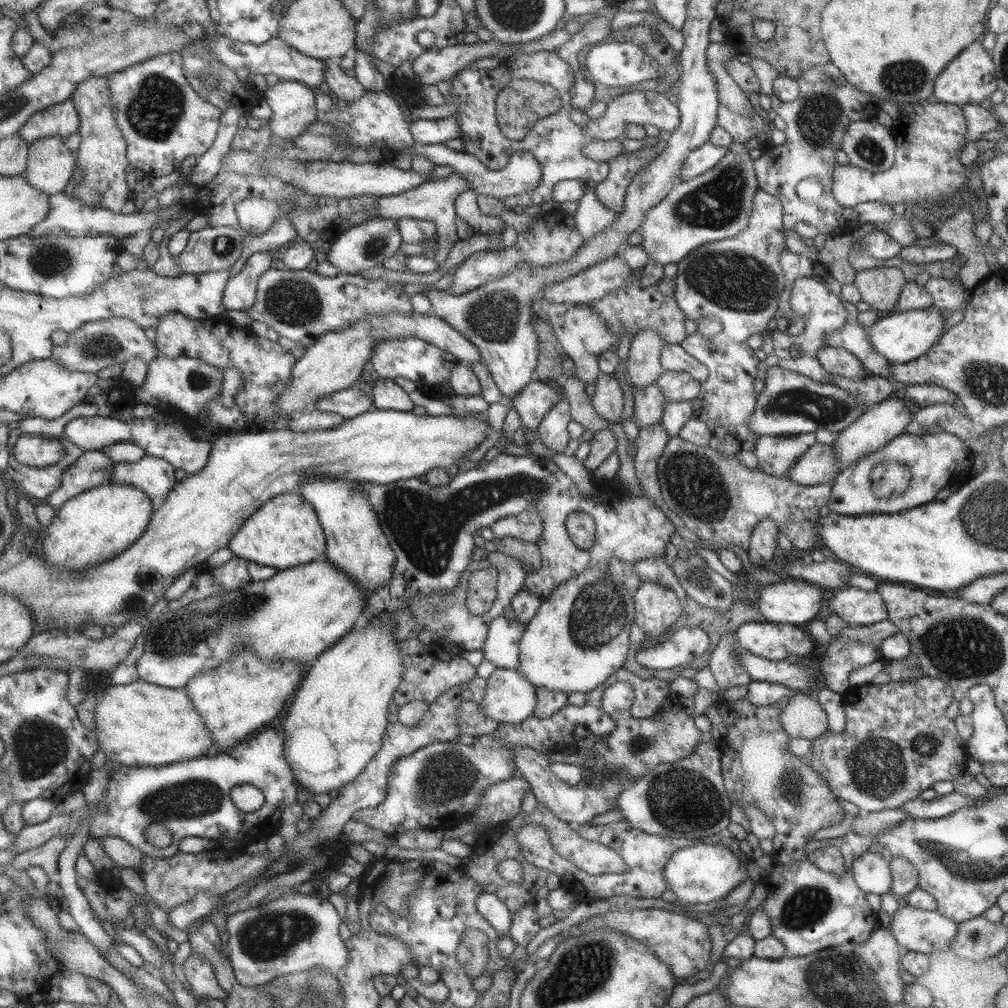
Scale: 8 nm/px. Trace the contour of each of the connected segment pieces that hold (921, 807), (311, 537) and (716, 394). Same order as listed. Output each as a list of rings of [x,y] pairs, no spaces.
[[[952,792],[948,795],[936,796],[933,800],[923,800],[921,797],[906,802],[901,809],[907,813],[907,818],[923,820],[934,820],[952,815],[956,810],[979,802],[984,797],[970,798],[960,795],[958,792]]]
[[[300,492],[278,494],[265,502],[250,518],[244,521],[240,530],[228,543],[234,555],[273,569],[286,570],[290,567],[308,564],[326,552],[326,536],[318,515]]]
[[[758,188],[756,194],[754,195],[754,204],[752,209],[752,214],[750,215],[750,220],[746,229],[740,231],[740,234],[732,238],[725,238],[719,241],[712,241],[702,246],[694,249],[688,256],[685,256],[679,263],[677,263],[677,277],[676,277],[676,290],[674,292],[675,298],[677,300],[678,306],[684,312],[686,318],[689,318],[692,321],[698,322],[703,317],[715,317],[721,321],[723,326],[723,330],[713,336],[711,340],[703,339],[703,336],[698,334],[697,332],[693,334],[691,337],[687,337],[683,342],[680,342],[680,346],[684,349],[685,352],[692,355],[693,358],[696,358],[699,362],[702,362],[706,366],[706,369],[709,371],[709,376],[706,382],[701,384],[700,393],[696,395],[692,402],[692,408],[694,408],[693,416],[698,418],[698,420],[704,421],[708,425],[708,429],[712,432],[712,435],[718,439],[718,446],[716,446],[716,451],[724,456],[724,458],[739,458],[742,452],[755,452],[756,440],[759,440],[759,435],[755,434],[751,429],[750,425],[748,425],[748,418],[750,418],[750,414],[754,412],[754,406],[756,406],[757,402],[757,394],[754,392],[754,380],[758,375],[759,370],[759,359],[756,358],[755,351],[750,348],[747,344],[748,338],[753,336],[754,334],[767,332],[768,323],[772,318],[774,318],[775,313],[779,308],[779,297],[781,296],[782,290],[784,290],[784,285],[786,284],[784,272],[782,270],[782,266],[780,266],[780,253],[786,249],[786,234],[785,228],[782,220],[782,204],[776,195],[772,196],[772,194]]]

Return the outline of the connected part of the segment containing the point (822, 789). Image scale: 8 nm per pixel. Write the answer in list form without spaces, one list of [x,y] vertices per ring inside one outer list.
[[[719,696],[716,707],[720,711],[720,719],[726,725],[726,732],[721,740],[716,742],[717,750],[721,752],[720,760],[724,783],[728,797],[734,805],[743,808],[745,804],[756,806],[775,827],[773,835],[774,850],[778,853],[777,864],[788,865],[798,860],[813,861],[812,853],[806,853],[805,844],[814,835],[814,832],[841,823],[846,817],[846,812],[839,806],[829,787],[810,764],[798,759],[790,752],[790,739],[780,722],[780,713],[790,702],[791,696],[784,696],[777,703],[770,706],[754,706],[750,700],[730,700]]]

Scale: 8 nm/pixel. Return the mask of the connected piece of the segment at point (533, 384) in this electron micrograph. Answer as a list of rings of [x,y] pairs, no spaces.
[[[531,381],[514,398],[507,400],[509,408],[515,408],[520,415],[522,425],[537,430],[540,421],[550,412],[550,408],[565,394],[563,389],[556,389],[540,381]]]

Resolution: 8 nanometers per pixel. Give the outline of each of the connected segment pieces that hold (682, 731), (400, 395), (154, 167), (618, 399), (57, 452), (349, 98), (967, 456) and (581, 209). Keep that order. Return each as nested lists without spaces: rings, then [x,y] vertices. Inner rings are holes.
[[[628,681],[614,682],[604,690],[600,706],[615,720],[616,728],[599,738],[594,746],[594,757],[581,764],[582,768],[586,768],[583,774],[587,782],[580,782],[577,787],[569,786],[552,773],[547,752],[538,752],[530,746],[506,746],[512,751],[517,769],[531,785],[537,803],[546,806],[566,823],[576,827],[587,825],[594,817],[616,808],[618,796],[635,779],[648,775],[662,763],[673,763],[694,754],[702,732],[694,725],[692,715],[682,708],[660,711],[656,717],[634,718],[630,715],[634,700],[634,688]]]
[[[379,379],[373,387],[374,406],[382,410],[410,412],[415,407],[408,393],[393,379]]]
[[[181,52],[159,54],[108,75],[108,86],[112,92],[111,108],[114,118],[116,118],[116,124],[126,139],[129,164],[153,177],[166,176],[178,171],[184,158],[203,155],[210,149],[216,140],[220,117],[223,113],[209,101],[202,100],[188,84],[180,54]]]
[[[600,373],[595,384],[596,393],[591,398],[591,403],[598,415],[610,424],[622,422],[624,400],[622,388],[613,374]]]
[[[51,435],[39,437],[25,437],[13,447],[16,460],[22,465],[43,467],[52,465],[62,459],[66,450],[61,443]]]
[[[324,60],[324,65],[326,65],[324,81],[337,99],[352,103],[364,96],[366,90],[364,90],[356,77],[348,76],[344,72],[344,68],[328,63],[327,60]]]
[[[938,432],[918,436],[916,434],[904,433],[888,442],[884,448],[870,455],[858,458],[848,468],[844,468],[836,475],[832,482],[830,502],[827,507],[838,514],[860,515],[876,513],[894,513],[914,509],[917,506],[932,502],[942,488],[947,487],[950,482],[953,485],[967,484],[973,477],[966,470],[972,465],[974,454],[958,436],[948,432]]]
[[[596,191],[586,192],[578,202],[578,210],[574,214],[575,227],[579,230],[584,241],[594,238],[596,234],[600,234],[600,230],[606,230],[614,224],[617,213],[610,208],[606,208]]]

